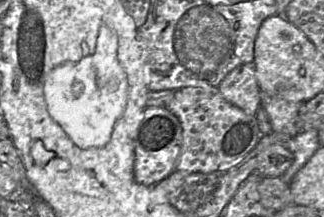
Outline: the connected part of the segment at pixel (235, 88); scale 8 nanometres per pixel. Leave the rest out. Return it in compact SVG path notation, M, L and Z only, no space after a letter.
M254 62L233 69L218 86L224 99L248 115L260 108L261 91L256 80Z

